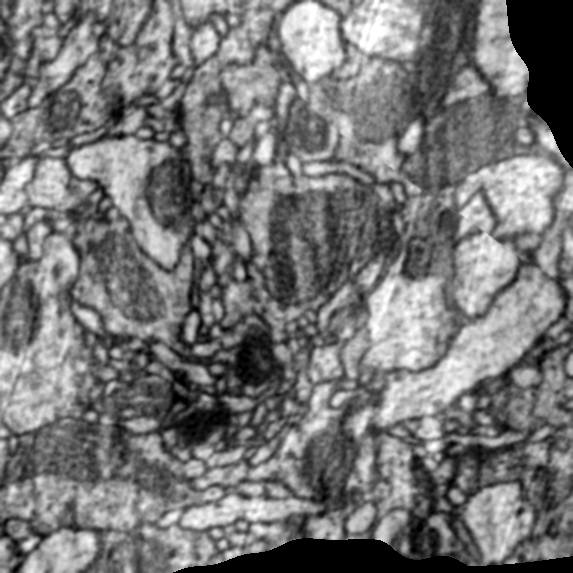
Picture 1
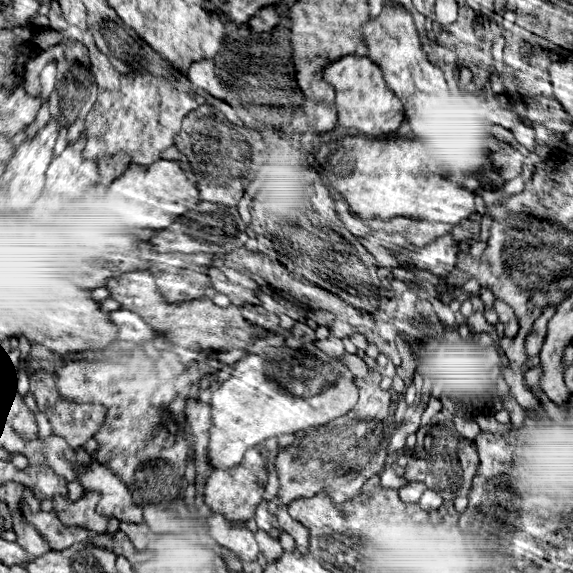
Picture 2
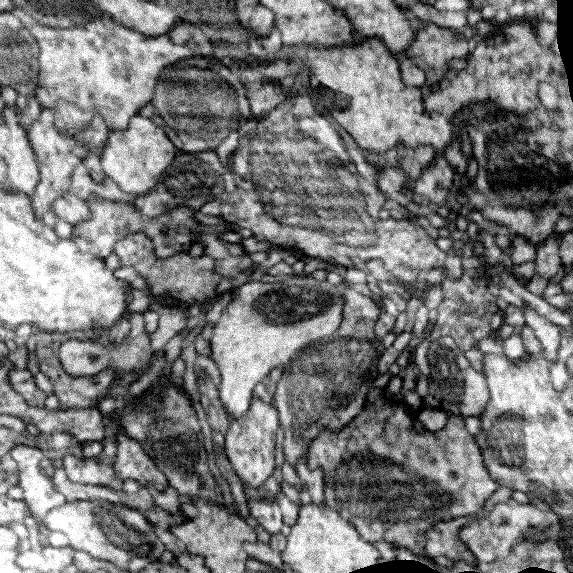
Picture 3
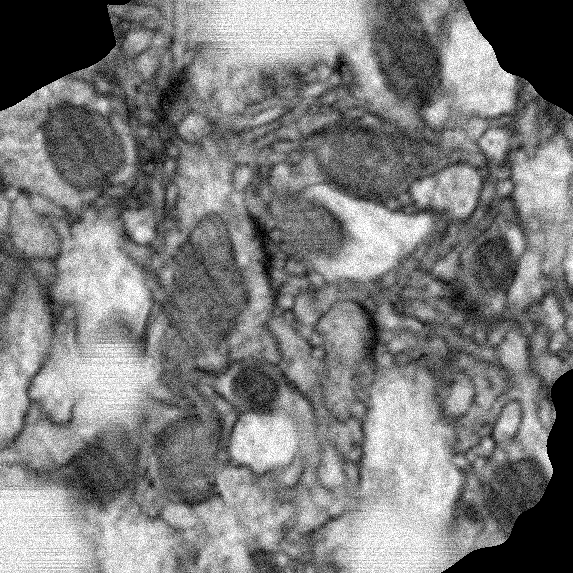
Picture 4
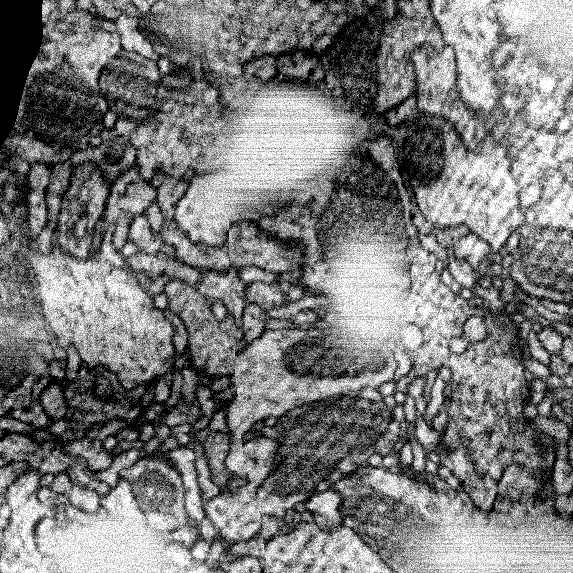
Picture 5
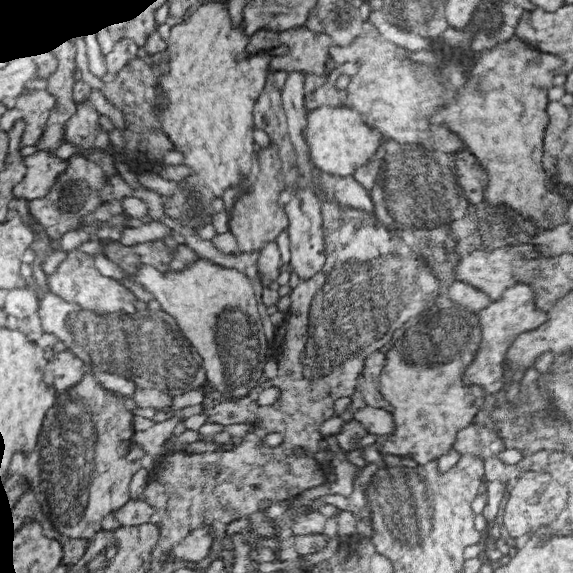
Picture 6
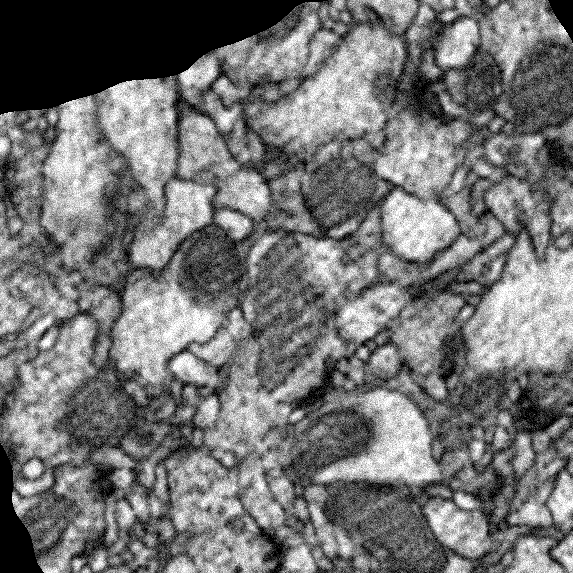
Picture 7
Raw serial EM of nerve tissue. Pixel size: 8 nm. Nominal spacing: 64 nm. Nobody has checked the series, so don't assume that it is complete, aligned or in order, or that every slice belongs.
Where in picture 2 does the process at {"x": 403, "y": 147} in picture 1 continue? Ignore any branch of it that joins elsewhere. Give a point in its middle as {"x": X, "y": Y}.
{"x": 143, "y": 115}

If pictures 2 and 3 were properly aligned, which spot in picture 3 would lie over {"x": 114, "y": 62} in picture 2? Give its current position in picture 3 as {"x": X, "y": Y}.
{"x": 51, "y": 21}

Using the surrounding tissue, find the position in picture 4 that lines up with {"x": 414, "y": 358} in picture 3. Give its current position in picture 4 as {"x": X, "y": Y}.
{"x": 294, "y": 100}

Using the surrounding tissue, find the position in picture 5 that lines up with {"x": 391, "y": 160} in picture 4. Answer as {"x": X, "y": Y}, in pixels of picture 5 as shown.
{"x": 314, "y": 446}

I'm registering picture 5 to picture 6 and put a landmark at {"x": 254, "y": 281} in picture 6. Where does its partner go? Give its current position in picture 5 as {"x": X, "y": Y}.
{"x": 278, "y": 324}

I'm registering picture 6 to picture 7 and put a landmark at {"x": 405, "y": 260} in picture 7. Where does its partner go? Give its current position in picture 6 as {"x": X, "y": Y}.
{"x": 322, "y": 176}

